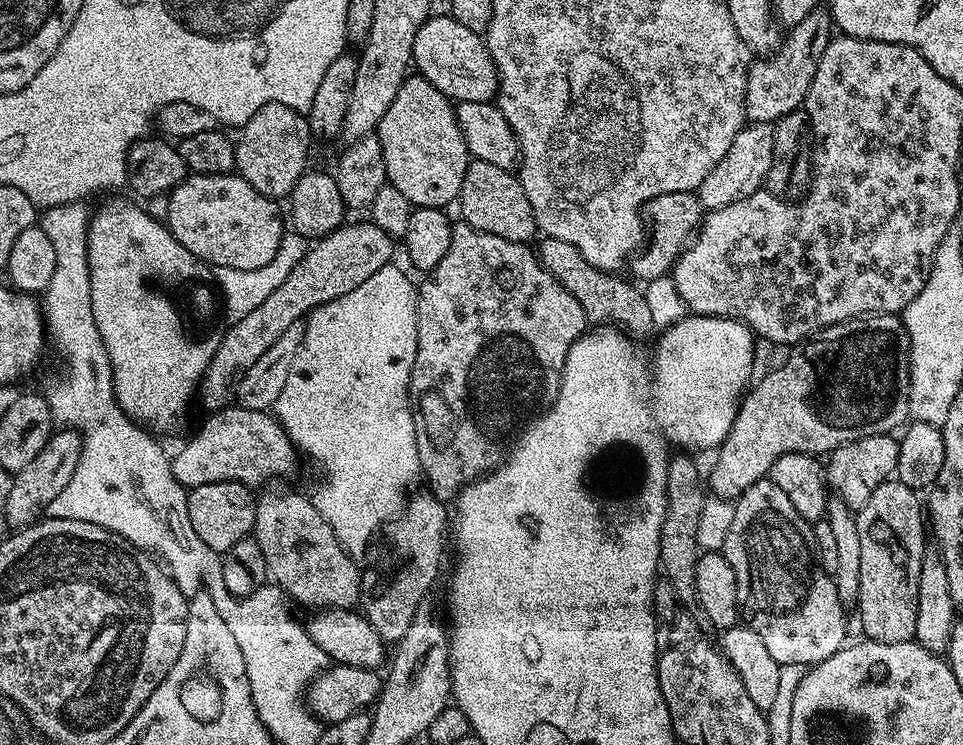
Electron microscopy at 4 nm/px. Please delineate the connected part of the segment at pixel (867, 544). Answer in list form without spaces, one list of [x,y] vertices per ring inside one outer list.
[[[889,478],[878,486],[878,490],[874,490],[874,494],[870,494],[870,498],[866,502],[866,506],[862,506],[855,513],[856,525],[858,526],[858,542],[862,550],[862,570],[860,571],[860,599],[858,601],[858,609],[860,608],[860,624],[864,627],[863,635],[870,640],[877,640],[880,644],[897,644],[898,642],[906,642],[913,639],[916,635],[916,615],[918,614],[918,574],[922,574],[922,558],[924,557],[924,549],[926,547],[926,516],[922,511],[922,500],[918,497],[917,489],[906,486],[901,480]]]

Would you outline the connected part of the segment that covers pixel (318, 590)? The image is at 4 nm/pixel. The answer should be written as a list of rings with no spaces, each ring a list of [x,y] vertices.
[[[264,492],[260,496],[259,493],[254,535],[258,546],[262,546],[262,558],[266,558],[269,577],[293,601],[296,599],[298,603],[312,608],[311,610],[325,608],[352,610],[359,605],[362,573],[356,569],[356,564],[352,561],[355,559],[341,546],[326,518],[318,514],[318,510],[307,495],[299,496],[296,492]]]

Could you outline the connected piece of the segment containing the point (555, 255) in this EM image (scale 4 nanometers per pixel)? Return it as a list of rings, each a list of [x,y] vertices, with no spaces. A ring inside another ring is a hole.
[[[544,236],[541,241],[540,248],[538,247],[540,264],[561,286],[570,290],[570,294],[578,300],[578,306],[582,306],[585,317],[591,323],[593,320],[593,325],[623,326],[625,329],[633,328],[636,332],[653,331],[650,306],[643,291],[639,287],[635,288],[635,283],[627,284],[621,279],[621,275],[603,272],[590,266],[590,262],[586,262],[586,258],[582,258],[582,254],[574,250],[574,246],[570,246],[570,242],[558,242],[558,238],[549,236]]]

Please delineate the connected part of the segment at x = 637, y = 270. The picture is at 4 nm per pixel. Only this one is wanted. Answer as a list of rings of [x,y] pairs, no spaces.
[[[675,192],[674,194],[658,194],[658,198],[644,205],[642,212],[646,217],[646,243],[642,248],[644,256],[640,256],[641,254],[629,256],[626,268],[637,276],[635,277],[637,281],[647,282],[671,273],[677,258],[688,247],[699,229],[702,209],[696,192]]]

